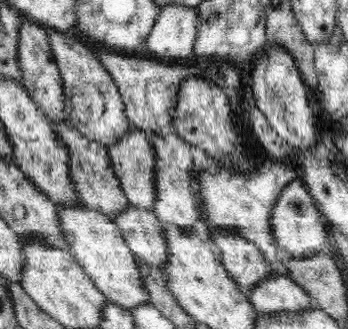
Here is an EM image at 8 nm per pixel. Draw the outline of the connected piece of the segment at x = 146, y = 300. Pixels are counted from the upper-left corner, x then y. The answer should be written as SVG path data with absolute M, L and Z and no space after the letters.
M83 205L58 207L58 216L62 222L60 228L64 232L67 249L106 299L128 310L140 305L150 305L150 294L144 287L137 266L138 260L125 242L118 225L106 215L101 215L98 211L92 211Z

